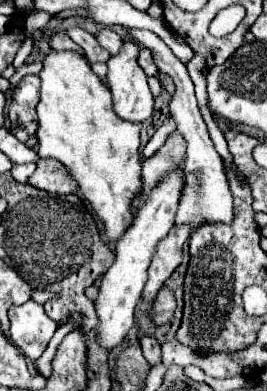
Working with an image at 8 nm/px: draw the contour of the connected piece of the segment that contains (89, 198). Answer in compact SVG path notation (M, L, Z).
M49 49L43 57L39 79L41 101L37 105L37 153L41 158L55 157L69 169L79 183L81 197L105 225L105 235L111 241L117 241L131 225L129 201L141 189L141 125L117 117L109 87L93 73L87 57L77 51Z

